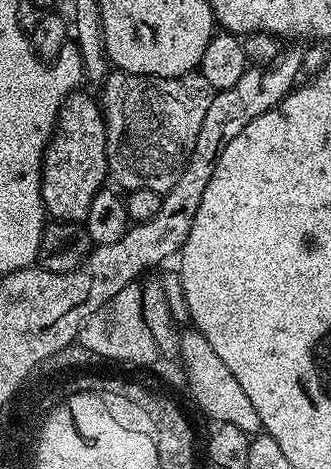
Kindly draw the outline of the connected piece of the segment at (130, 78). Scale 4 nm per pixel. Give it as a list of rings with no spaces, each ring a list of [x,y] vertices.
[[[117,69],[111,72],[100,94],[100,106],[106,120],[106,170],[109,178],[115,179],[119,188],[126,187],[127,192],[136,189],[152,189],[159,193],[170,191],[186,167],[204,113],[208,113],[208,105],[212,105],[216,92],[200,73],[165,79],[155,75],[133,75]]]

